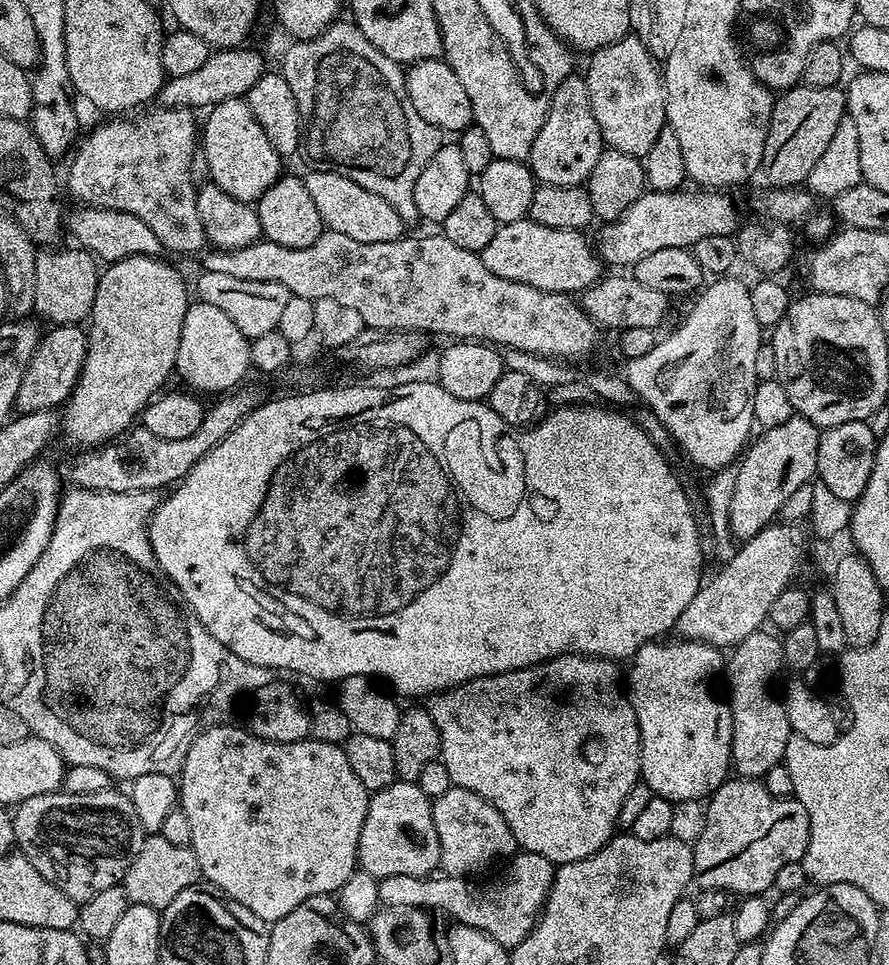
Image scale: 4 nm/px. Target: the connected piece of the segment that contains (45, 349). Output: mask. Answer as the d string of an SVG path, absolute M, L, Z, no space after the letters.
M75 324L52 326L40 337L40 345L26 366L22 386L18 386L16 408L21 413L56 410L67 401L80 377L88 353L88 337L83 327Z

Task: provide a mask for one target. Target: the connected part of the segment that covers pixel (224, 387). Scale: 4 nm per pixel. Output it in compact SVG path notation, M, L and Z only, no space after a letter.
M199 302L189 303L186 310L186 318L182 322L182 338L178 342L178 358L176 359L175 375L181 376L189 389L200 392L216 392L212 394L224 394L229 390L235 389L241 383L240 380L252 368L252 359L250 358L250 341L247 336L230 322L227 314L222 314L218 306L210 306Z

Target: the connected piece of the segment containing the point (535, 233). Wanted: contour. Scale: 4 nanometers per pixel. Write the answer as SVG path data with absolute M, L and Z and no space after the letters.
M530 218L501 224L496 229L494 238L479 252L480 261L490 270L490 274L498 274L498 278L510 278L510 282L522 282L547 292L563 292L565 294L580 294L585 288L592 287L601 279L602 261L596 254L593 241L584 237L583 231L558 230L550 226L542 226Z

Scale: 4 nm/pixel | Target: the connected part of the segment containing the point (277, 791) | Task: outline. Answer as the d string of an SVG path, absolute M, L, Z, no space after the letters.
M216 724L213 728L205 727L198 733L192 740L184 765L180 767L178 773L178 806L190 822L190 838L192 839L190 847L192 853L198 858L203 879L211 887L219 888L234 902L246 906L246 910L254 910L254 914L258 914L258 918L266 922L286 918L286 914L290 914L294 906L306 902L306 898L311 896L339 893L342 882L358 868L356 858L358 838L362 834L362 822L366 822L369 799L370 793L366 790L366 786L362 786L362 782L358 782L354 770L350 770L350 762L346 762L346 754L341 745L327 744L311 738L279 744L276 740L258 738L247 727L235 728L232 724Z

